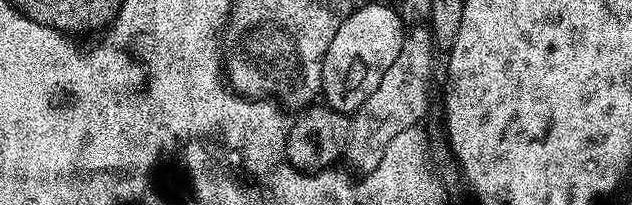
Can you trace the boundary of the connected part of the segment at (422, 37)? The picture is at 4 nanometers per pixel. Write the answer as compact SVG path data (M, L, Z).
M410 28L395 63L387 67L379 87L375 87L375 91L371 91L371 95L367 95L367 99L357 108L357 112L352 114L347 157L348 160L353 160L354 167L359 171L358 174L368 175L374 169L382 168L389 145L397 137L404 137L407 127L418 124L422 120L420 117L428 111L429 80L433 77L433 49L435 50L435 38L428 28Z

